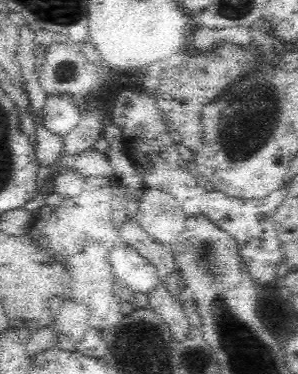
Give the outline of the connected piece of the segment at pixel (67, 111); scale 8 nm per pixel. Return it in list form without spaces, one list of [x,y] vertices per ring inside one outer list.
[[[51,95],[46,97],[41,116],[49,133],[63,137],[78,126],[82,112],[73,97]]]

